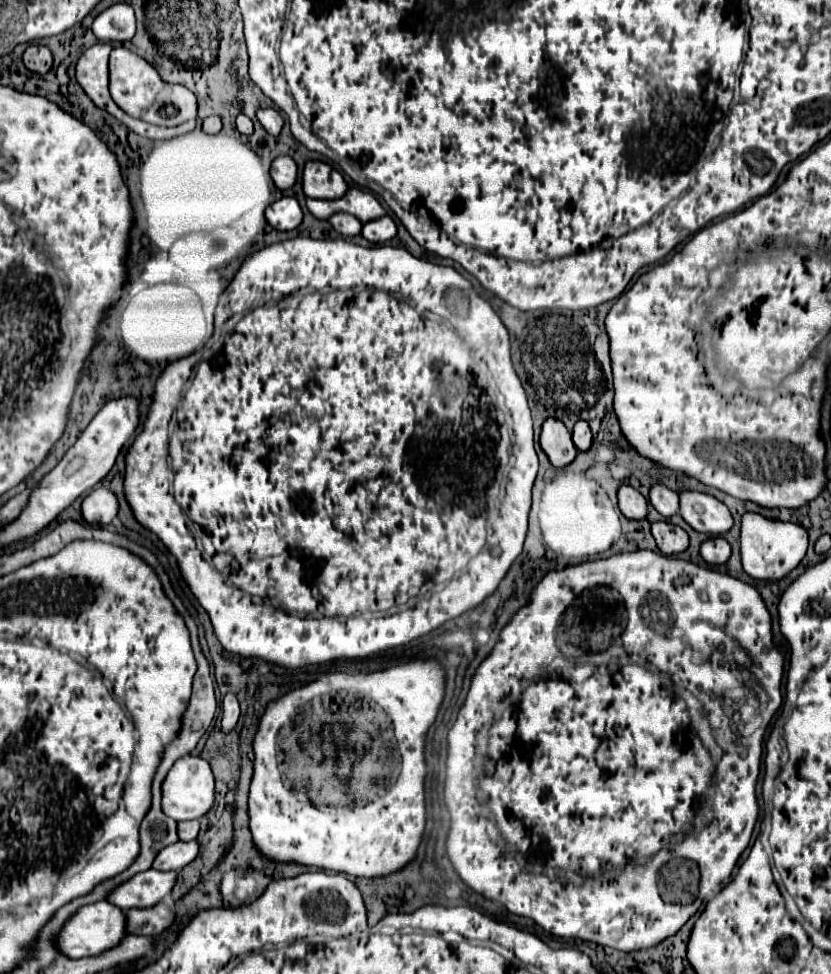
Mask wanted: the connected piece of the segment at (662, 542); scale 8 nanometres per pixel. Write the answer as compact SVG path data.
M658 521L652 525L652 535L662 555L678 555L688 549L688 535L684 529L668 523Z

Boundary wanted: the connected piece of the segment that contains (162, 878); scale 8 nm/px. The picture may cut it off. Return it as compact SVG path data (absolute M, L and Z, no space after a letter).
M148 869L144 873L134 875L130 881L122 883L110 895L108 901L124 911L154 907L156 903L160 903L164 897L172 893L176 879L178 879L176 871L160 873L156 869Z

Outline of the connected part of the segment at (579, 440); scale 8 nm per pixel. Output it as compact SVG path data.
M578 421L574 425L574 431L572 431L572 441L576 445L578 451L588 451L590 445L592 445L592 433L590 433L590 427L582 421Z

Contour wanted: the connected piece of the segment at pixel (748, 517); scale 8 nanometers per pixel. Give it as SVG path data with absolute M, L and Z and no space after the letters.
M746 513L742 517L742 529L740 529L740 557L742 567L752 579L764 579L764 581L778 581L786 577L806 555L808 549L808 533L804 527L796 523L782 523L766 519L758 513Z

